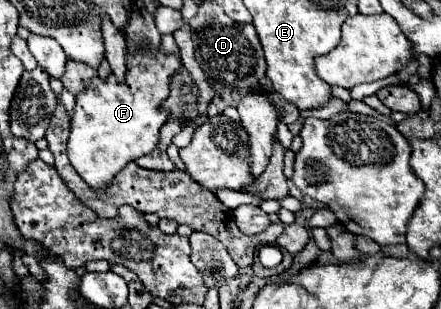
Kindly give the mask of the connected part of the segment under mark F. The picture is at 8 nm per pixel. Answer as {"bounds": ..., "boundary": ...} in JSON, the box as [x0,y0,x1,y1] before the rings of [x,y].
{"bounds":[67,47,181,191],"boundary":[[[137,47],[133,55],[127,53],[127,75],[123,83],[119,83],[115,75],[109,75],[107,79],[97,77],[77,95],[67,153],[71,165],[87,185],[95,191],[105,191],[111,179],[127,163],[149,155],[155,149],[159,129],[169,119],[163,101],[169,97],[171,77],[179,71],[181,61],[173,53]]]}

